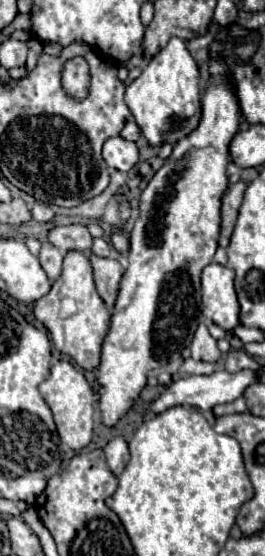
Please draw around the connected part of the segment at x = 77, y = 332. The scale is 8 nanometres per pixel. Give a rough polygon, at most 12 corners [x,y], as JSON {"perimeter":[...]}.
{"perimeter":[[85,253],[33,313],[81,369],[99,365],[111,315]]}

